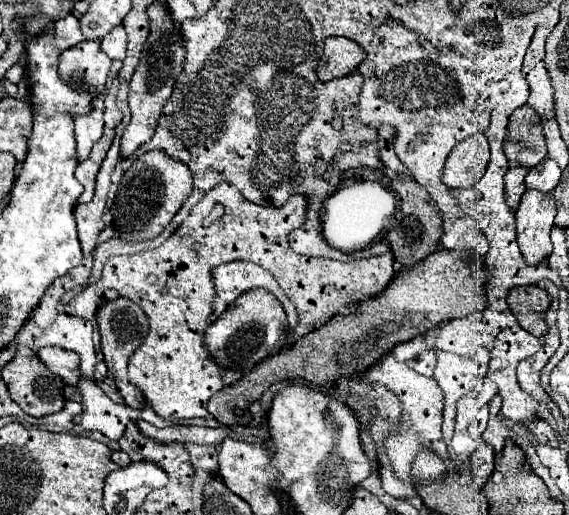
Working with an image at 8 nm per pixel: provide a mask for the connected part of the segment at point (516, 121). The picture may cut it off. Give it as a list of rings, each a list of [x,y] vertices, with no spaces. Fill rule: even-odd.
[[[518,107],[510,115],[502,149],[512,165],[526,169],[532,169],[546,159],[546,143],[540,127],[540,117],[532,111],[532,107]]]

